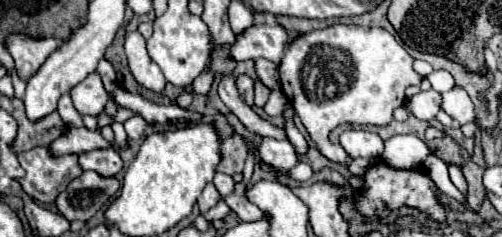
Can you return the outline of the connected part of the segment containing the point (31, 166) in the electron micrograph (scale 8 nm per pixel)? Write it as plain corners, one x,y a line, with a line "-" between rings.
48,147
20,153
18,161
26,171
20,179
22,189
40,203
54,203
54,197
58,197
74,177
82,175
76,155
52,157

